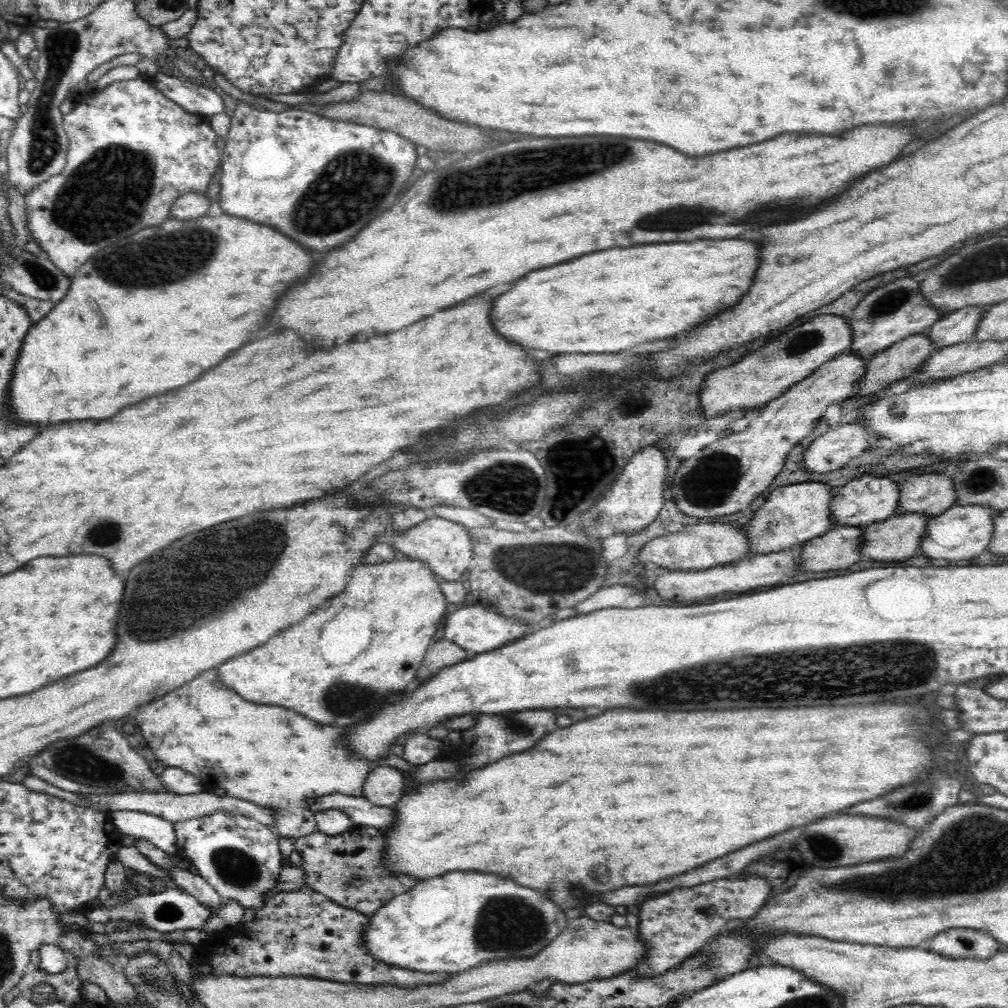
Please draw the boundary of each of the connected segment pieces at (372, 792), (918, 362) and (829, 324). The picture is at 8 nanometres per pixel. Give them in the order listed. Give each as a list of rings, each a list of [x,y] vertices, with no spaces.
[[[380,765],[369,772],[362,795],[376,806],[394,807],[405,793],[405,784],[406,778],[400,769]]]
[[[927,333],[914,334],[876,353],[866,363],[866,372],[857,382],[855,396],[871,396],[889,384],[916,373],[938,348]]]
[[[833,314],[815,316],[798,328],[782,332],[774,342],[758,348],[756,352],[744,356],[740,362],[728,368],[718,368],[710,372],[704,378],[698,390],[701,416],[705,420],[712,420],[718,416],[762,408],[782,396],[793,384],[808,378],[820,365],[850,350],[852,341],[849,317]]]

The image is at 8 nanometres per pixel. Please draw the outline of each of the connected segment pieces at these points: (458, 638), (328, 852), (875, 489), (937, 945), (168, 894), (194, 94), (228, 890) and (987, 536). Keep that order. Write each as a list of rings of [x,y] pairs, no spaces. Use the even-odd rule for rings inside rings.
[[[468,604],[462,608],[450,608],[447,616],[444,618],[444,637],[451,640],[472,655],[498,650],[514,640],[525,638],[533,632],[528,624],[521,624],[514,618],[506,618],[492,609],[485,609],[480,605]]]
[[[356,823],[342,834],[329,835],[316,831],[294,840],[294,848],[302,856],[305,888],[323,894],[344,908],[369,916],[392,898],[408,892],[420,881],[410,875],[390,873],[382,865],[384,846],[384,830]]]
[[[863,474],[849,481],[842,488],[836,488],[834,492],[836,496],[830,502],[830,515],[834,523],[839,526],[864,528],[887,520],[896,515],[898,502],[900,502],[900,484],[877,474]]]
[[[949,928],[925,943],[928,950],[952,958],[992,958],[999,942],[990,933],[969,928]]]
[[[169,889],[155,893],[148,892],[144,895],[132,896],[130,899],[120,901],[119,903],[108,903],[104,906],[96,906],[89,911],[84,918],[90,922],[106,923],[110,918],[110,912],[116,918],[129,920],[130,922],[141,922],[146,928],[152,928],[156,932],[176,932],[176,930],[186,930],[190,928],[201,928],[206,924],[206,920],[210,918],[210,907],[200,903],[192,894],[183,889]]]
[[[165,69],[152,77],[152,85],[166,98],[182,106],[186,112],[206,116],[224,113],[223,98],[214,89],[197,86],[184,77],[175,78]]]
[[[219,810],[190,820],[175,822],[174,828],[181,855],[192,866],[196,866],[198,875],[205,878],[224,900],[237,900],[245,909],[254,908],[256,912],[270,898],[266,894],[276,884],[282,868],[282,863],[280,863],[282,852],[278,847],[278,840],[281,836],[275,826],[266,826],[240,813]]]
[[[954,505],[943,514],[930,519],[926,526],[926,534],[921,540],[920,552],[926,558],[940,564],[967,563],[974,560],[988,548],[994,534],[994,518],[998,515],[996,510],[980,505]]]

